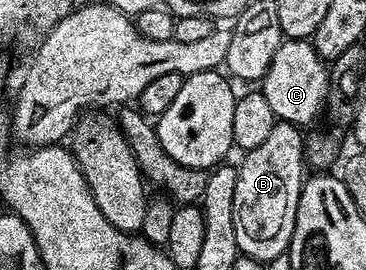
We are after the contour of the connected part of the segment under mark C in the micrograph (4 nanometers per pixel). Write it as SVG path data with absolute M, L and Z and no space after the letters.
M285 39L269 63L269 71L261 82L261 92L273 107L276 118L300 127L307 127L324 112L329 90L329 69L317 55L314 44L307 39Z

